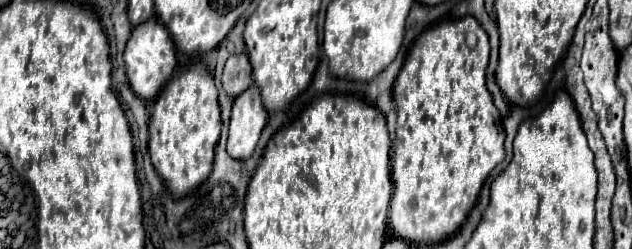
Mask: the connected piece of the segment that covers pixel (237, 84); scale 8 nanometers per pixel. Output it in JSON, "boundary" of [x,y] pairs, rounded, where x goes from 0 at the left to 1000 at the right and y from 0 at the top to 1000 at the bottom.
{"boundary":[[[389,217],[361,233],[351,337],[354,337],[354,361],[364,378],[364,394],[377,386],[383,361],[389,361],[399,337],[399,265]]]}

